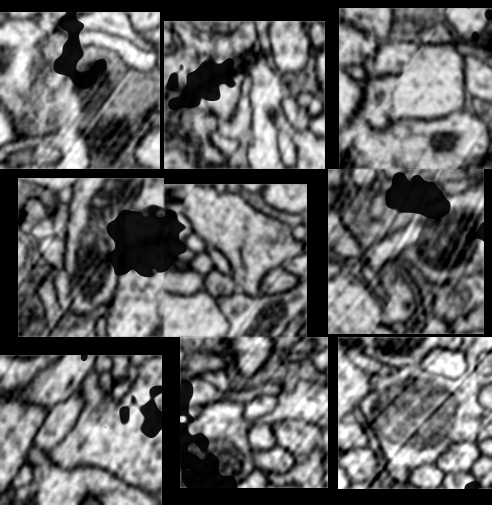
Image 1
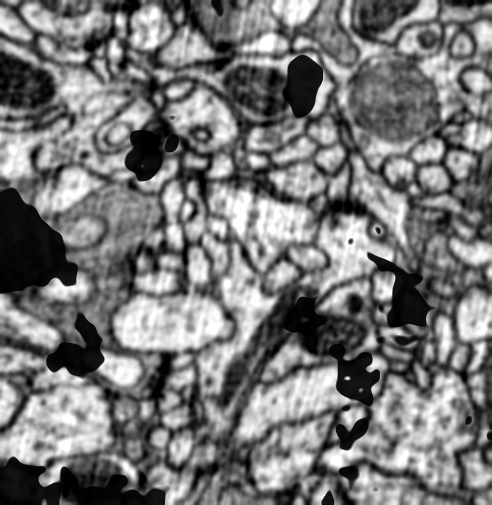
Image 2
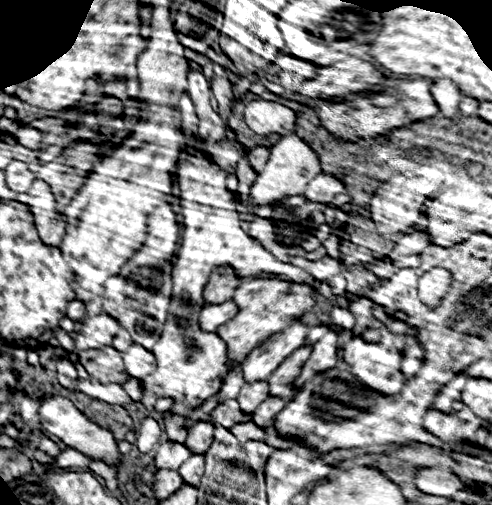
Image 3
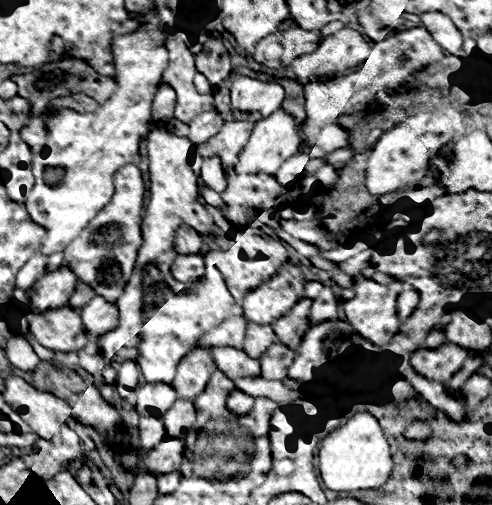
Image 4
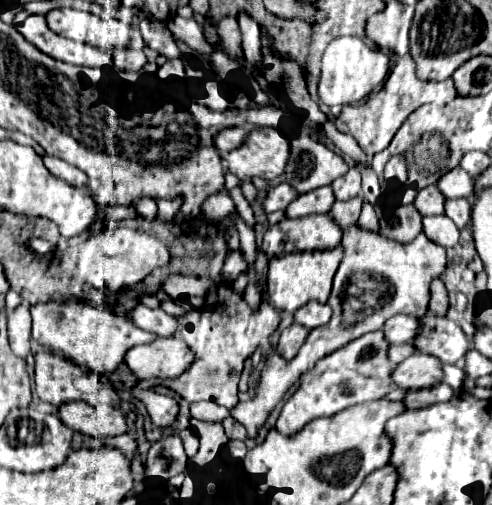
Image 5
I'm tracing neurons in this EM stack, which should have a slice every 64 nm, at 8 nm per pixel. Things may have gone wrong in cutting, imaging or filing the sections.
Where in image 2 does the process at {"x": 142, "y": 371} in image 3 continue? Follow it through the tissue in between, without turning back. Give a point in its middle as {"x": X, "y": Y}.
{"x": 386, "y": 287}

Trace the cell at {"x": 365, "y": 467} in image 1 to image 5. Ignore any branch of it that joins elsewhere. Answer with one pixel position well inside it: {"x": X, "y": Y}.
{"x": 345, "y": 213}

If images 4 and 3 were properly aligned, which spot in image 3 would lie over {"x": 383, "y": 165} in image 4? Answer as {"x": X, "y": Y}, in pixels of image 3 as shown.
{"x": 389, "y": 207}

